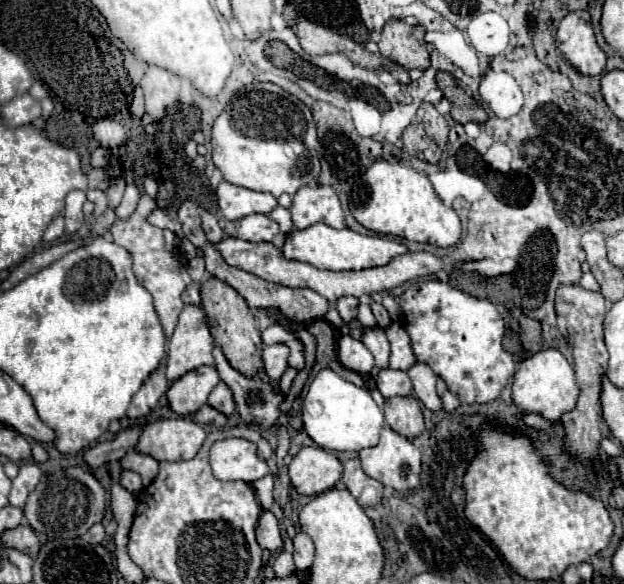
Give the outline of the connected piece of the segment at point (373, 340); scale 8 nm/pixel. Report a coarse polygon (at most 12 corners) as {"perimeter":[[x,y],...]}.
{"perimeter":[[365,327],[361,343],[379,369],[389,367],[391,345],[385,329]]}

